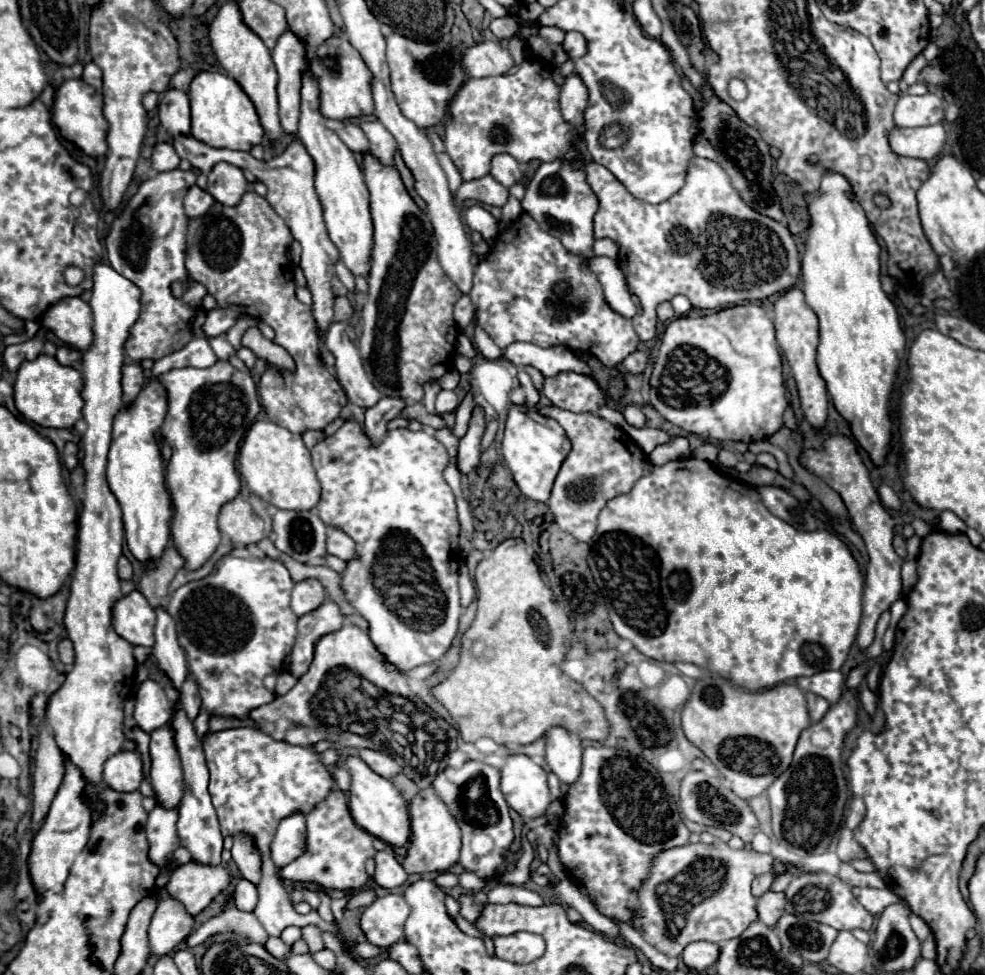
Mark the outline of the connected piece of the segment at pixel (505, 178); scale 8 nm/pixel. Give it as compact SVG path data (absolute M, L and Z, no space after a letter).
M495 154L491 158L491 174L503 186L513 186L523 176L519 162L511 154Z

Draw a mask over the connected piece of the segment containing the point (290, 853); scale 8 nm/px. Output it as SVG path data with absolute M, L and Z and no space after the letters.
M293 814L291 818L285 818L279 824L279 830L271 842L271 858L277 864L277 868L287 866L295 858L299 858L307 848L307 836L305 836L305 816Z

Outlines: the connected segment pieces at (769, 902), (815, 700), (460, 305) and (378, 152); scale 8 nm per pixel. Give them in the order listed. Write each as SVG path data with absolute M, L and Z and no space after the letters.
M765 892L759 900L757 900L757 916L763 924L767 924L769 928L773 928L777 924L777 920L781 918L785 910L785 894L777 894L777 892Z
M807 692L807 706L809 706L809 716L811 716L811 722L819 722L823 718L823 714L829 710L829 702L813 692Z
M463 294L455 304L455 322L459 324L461 330L465 330L473 322L473 304L467 294Z
M375 120L375 122L363 122L361 124L363 132L369 138L369 154L375 156L383 166L391 166L393 164L393 156L397 152L397 144L395 138L391 138L391 134L387 132L387 128Z

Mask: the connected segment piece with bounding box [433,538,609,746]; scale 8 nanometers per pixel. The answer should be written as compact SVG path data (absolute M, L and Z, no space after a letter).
M507 538L507 540L503 540L503 542L493 550L491 556L487 556L487 558L483 558L483 560L479 562L479 566L477 566L477 570L475 570L475 582L477 582L477 590L479 590L479 598L477 598L477 618L475 618L475 622L471 624L471 628L463 634L461 660L459 660L459 664L457 664L457 668L455 668L441 684L437 684L437 686L433 688L433 696L449 710L449 714L451 714L451 716L455 718L455 722L459 724L459 734L461 734L461 738L463 738L465 742L477 742L479 738L491 738L491 740L497 742L497 744L525 746L525 744L531 744L531 742L539 740L549 728L561 726L561 728L565 728L567 732L577 734L581 740L587 738L587 740L603 742L603 740L607 738L607 734L609 734L609 722L607 722L607 718L605 718L605 712L603 712L601 704L599 704L593 696L589 696L587 690L585 690L579 682L571 680L571 678L561 670L561 666L559 666L559 664L565 660L565 654L567 654L569 648L571 648L571 626L569 626L569 616L567 616L567 612L561 608L561 604L555 602L551 588L545 584L543 574L541 574L537 562L535 562L535 552L533 552L533 548L531 548L525 540L521 540L521 538Z

